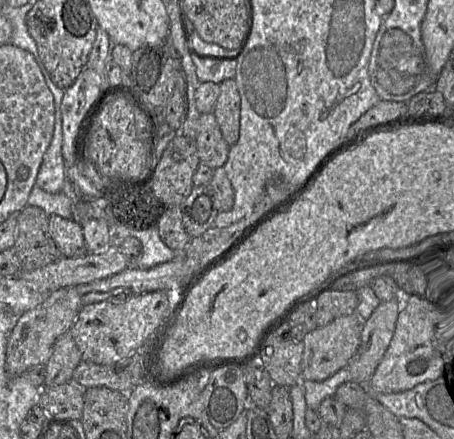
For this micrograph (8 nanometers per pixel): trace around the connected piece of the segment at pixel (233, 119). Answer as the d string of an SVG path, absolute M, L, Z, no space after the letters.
M234 79L222 81L219 87L220 94L213 113L223 138L231 147L239 138L241 100Z

